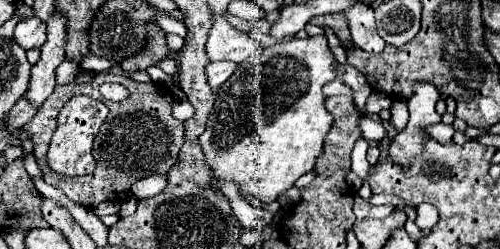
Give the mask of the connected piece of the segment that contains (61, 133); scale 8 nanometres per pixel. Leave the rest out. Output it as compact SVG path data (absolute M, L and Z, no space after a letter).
M80 95L72 97L65 107L61 109L57 117L57 131L51 137L51 145L47 151L47 163L53 171L61 175L91 175L95 171L95 159L93 159L93 139L99 133L109 109L93 99L93 97Z

